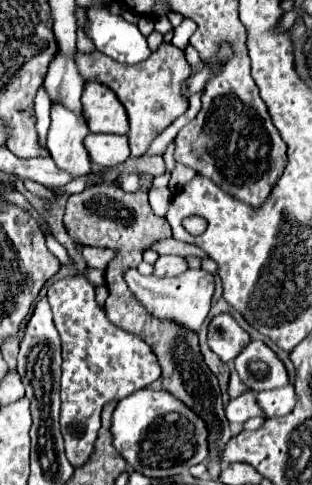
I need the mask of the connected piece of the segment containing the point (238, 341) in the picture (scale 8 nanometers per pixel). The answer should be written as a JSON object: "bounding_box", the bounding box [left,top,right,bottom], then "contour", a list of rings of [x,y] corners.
{"bounding_box":[208,315,250,361],"contour":[[[214,315],[208,327],[208,345],[224,361],[232,361],[250,343],[248,333],[234,321],[232,315]]]}

